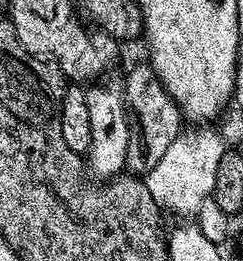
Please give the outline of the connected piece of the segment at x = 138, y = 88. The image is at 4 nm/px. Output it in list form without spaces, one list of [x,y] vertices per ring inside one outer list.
[[[142,61],[127,73],[124,94],[128,118],[131,122],[126,171],[138,177],[145,177],[156,165],[156,161],[164,157],[168,145],[172,145],[172,141],[176,141],[176,137],[182,134],[184,116],[176,101],[168,93],[168,89],[164,89],[164,85],[159,81],[149,62]]]

